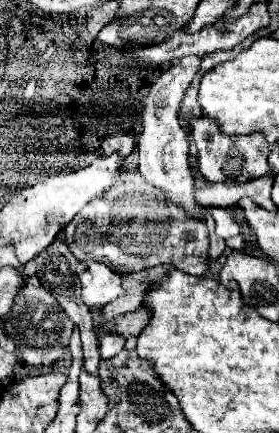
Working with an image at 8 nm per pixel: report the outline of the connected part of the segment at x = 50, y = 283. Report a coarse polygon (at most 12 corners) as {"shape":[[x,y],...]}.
{"shape":[[39,255],[41,285],[81,329],[83,369],[97,375],[93,313],[81,301],[77,259]]}

